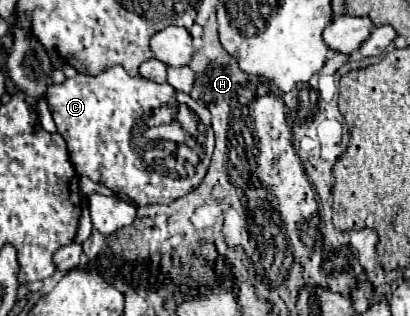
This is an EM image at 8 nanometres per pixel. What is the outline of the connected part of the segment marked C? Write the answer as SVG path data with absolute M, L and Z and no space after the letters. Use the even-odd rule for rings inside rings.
M117 64L105 68L101 76L77 74L75 78L67 78L63 84L47 86L47 104L57 124L57 132L67 142L77 172L93 182L105 184L113 192L123 192L137 206L169 204L197 188L207 174L215 146L211 114L189 94L181 94L179 106L179 94L167 82L157 84L143 76L129 76L125 68Z

